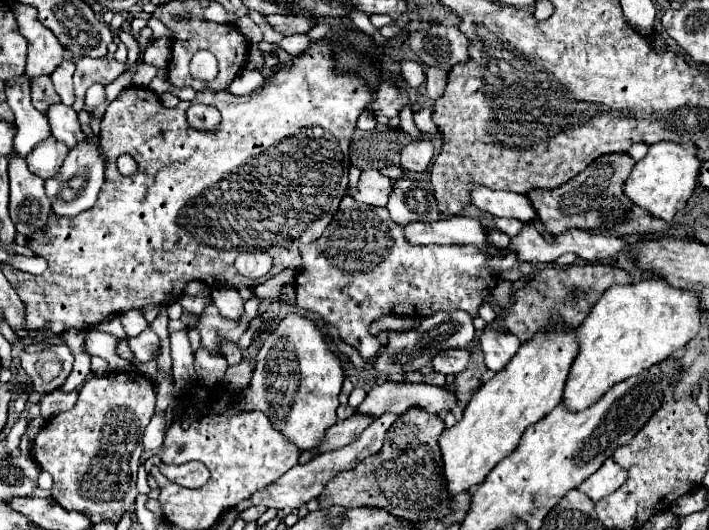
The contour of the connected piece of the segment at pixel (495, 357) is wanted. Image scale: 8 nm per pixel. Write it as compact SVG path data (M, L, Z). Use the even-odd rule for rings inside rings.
M486 325L480 335L480 347L484 351L484 363L492 371L504 369L504 365L516 355L520 339L512 333L498 331L492 325Z

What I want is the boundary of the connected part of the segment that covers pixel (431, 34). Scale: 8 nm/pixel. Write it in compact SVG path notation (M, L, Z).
M432 23L430 29L406 33L412 51L426 65L450 71L456 63L468 59L468 39L458 27Z

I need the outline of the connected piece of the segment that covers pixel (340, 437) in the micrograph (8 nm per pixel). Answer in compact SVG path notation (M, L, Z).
M352 415L344 421L338 421L336 425L332 425L332 429L328 429L328 441L324 441L324 449L322 451L334 451L334 449L340 449L348 443L352 443L360 433L362 429L366 429L374 419L372 417L366 417L366 415Z

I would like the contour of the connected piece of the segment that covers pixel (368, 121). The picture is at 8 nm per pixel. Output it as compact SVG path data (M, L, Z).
M364 110L357 121L356 127L360 130L371 131L375 129L376 125L375 115L371 111Z

